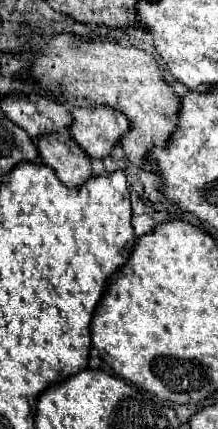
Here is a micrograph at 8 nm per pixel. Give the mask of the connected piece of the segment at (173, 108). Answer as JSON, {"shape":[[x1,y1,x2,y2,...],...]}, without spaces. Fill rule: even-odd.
{"shape":[[31,32,27,34,27,40,35,48,33,76,41,88,51,90,61,102,83,108,97,108,105,104,123,112,131,120,131,132,121,140,131,164,139,168,147,166,151,148,169,144,177,128,181,98,165,82,161,64,155,56,111,40,89,40,77,44,77,38,71,34,57,34,45,40]]}

